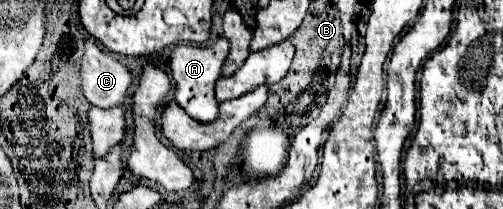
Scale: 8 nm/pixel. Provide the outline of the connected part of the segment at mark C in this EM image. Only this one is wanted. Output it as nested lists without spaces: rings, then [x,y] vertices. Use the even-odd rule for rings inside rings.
[[[84,42],[84,56],[82,56],[82,94],[92,106],[98,108],[112,108],[122,104],[130,84],[132,74],[126,66],[114,60],[110,54],[102,52],[94,42]]]

